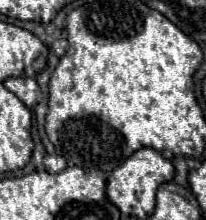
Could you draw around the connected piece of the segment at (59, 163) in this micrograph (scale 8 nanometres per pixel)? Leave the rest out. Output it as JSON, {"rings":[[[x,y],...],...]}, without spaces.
{"rings":[[[45,155],[43,165],[49,173],[59,173],[65,169],[65,159],[61,155]]]}

